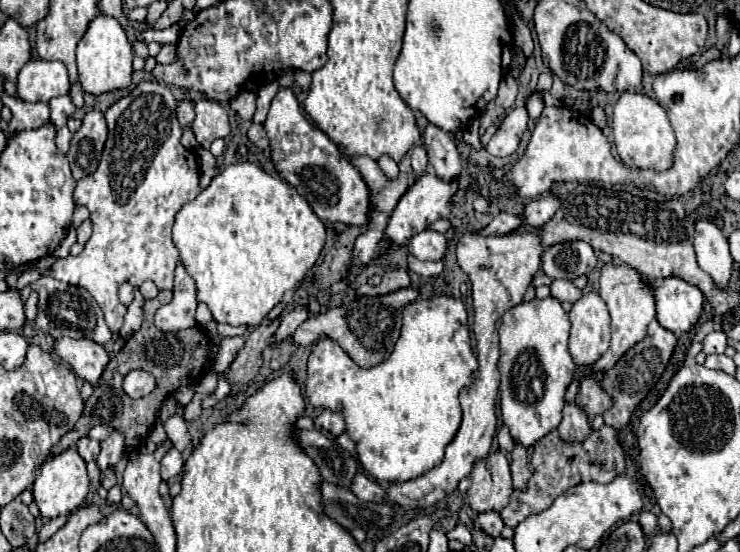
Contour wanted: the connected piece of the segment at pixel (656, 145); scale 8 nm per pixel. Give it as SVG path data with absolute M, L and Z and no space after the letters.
M624 92L620 100L614 106L612 114L612 132L614 132L614 144L620 160L628 168L654 168L656 172L664 172L674 162L674 130L670 128L670 120L666 110L652 98L644 94Z

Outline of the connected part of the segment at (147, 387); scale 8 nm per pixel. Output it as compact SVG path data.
M132 370L126 374L126 380L122 384L124 392L130 396L130 398L142 398L146 394L150 394L154 390L156 382L154 382L154 376L150 372L144 372L144 370Z

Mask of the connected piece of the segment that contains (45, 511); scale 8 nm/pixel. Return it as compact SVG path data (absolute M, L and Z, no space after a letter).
M68 448L66 452L54 456L50 462L44 462L36 480L34 480L34 502L40 508L42 518L52 520L58 516L66 516L72 510L76 510L82 500L88 496L90 490L90 480L86 472L86 462L80 458L80 454L74 448Z

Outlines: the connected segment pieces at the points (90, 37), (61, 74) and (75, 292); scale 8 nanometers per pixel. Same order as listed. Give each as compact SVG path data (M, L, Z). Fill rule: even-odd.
M98 16L90 22L88 32L78 42L76 48L76 66L78 66L78 80L84 92L100 96L106 92L114 92L118 88L128 88L132 84L132 46L122 30L122 26L116 22L116 18L110 16Z
M26 62L18 72L18 98L24 102L48 102L70 90L68 72L62 62Z
M38 278L32 284L32 288L38 292L38 314L34 320L34 328L38 332L42 334L48 332L52 338L58 338L58 336L70 336L76 340L88 338L98 344L106 344L112 338L112 332L108 330L98 304L94 304L94 298L84 288L58 282L52 278Z

